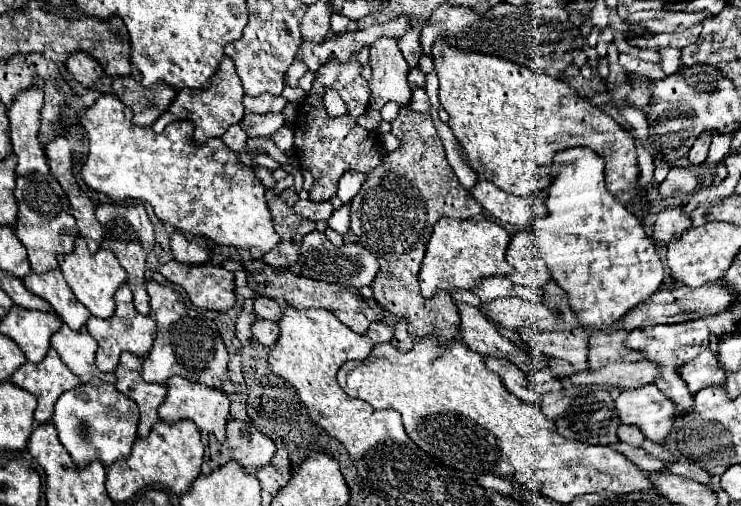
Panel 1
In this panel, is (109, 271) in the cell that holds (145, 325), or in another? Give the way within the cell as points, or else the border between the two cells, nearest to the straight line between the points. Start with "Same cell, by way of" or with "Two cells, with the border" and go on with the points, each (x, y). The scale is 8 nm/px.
Two cells, with the border (92, 315), (102, 319), (111, 318), (116, 310), (115, 292), (126, 283)

